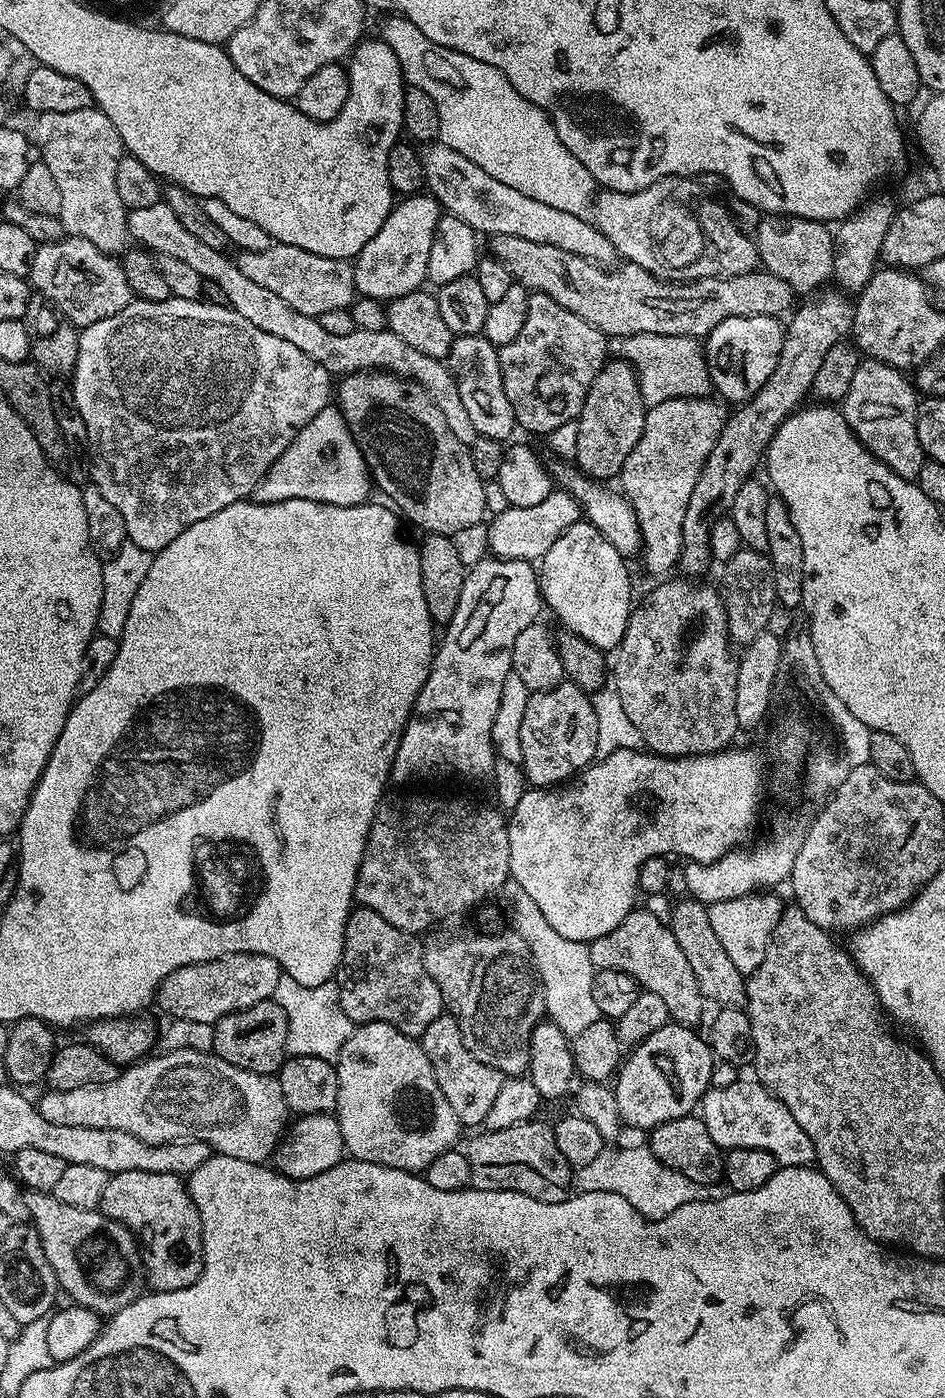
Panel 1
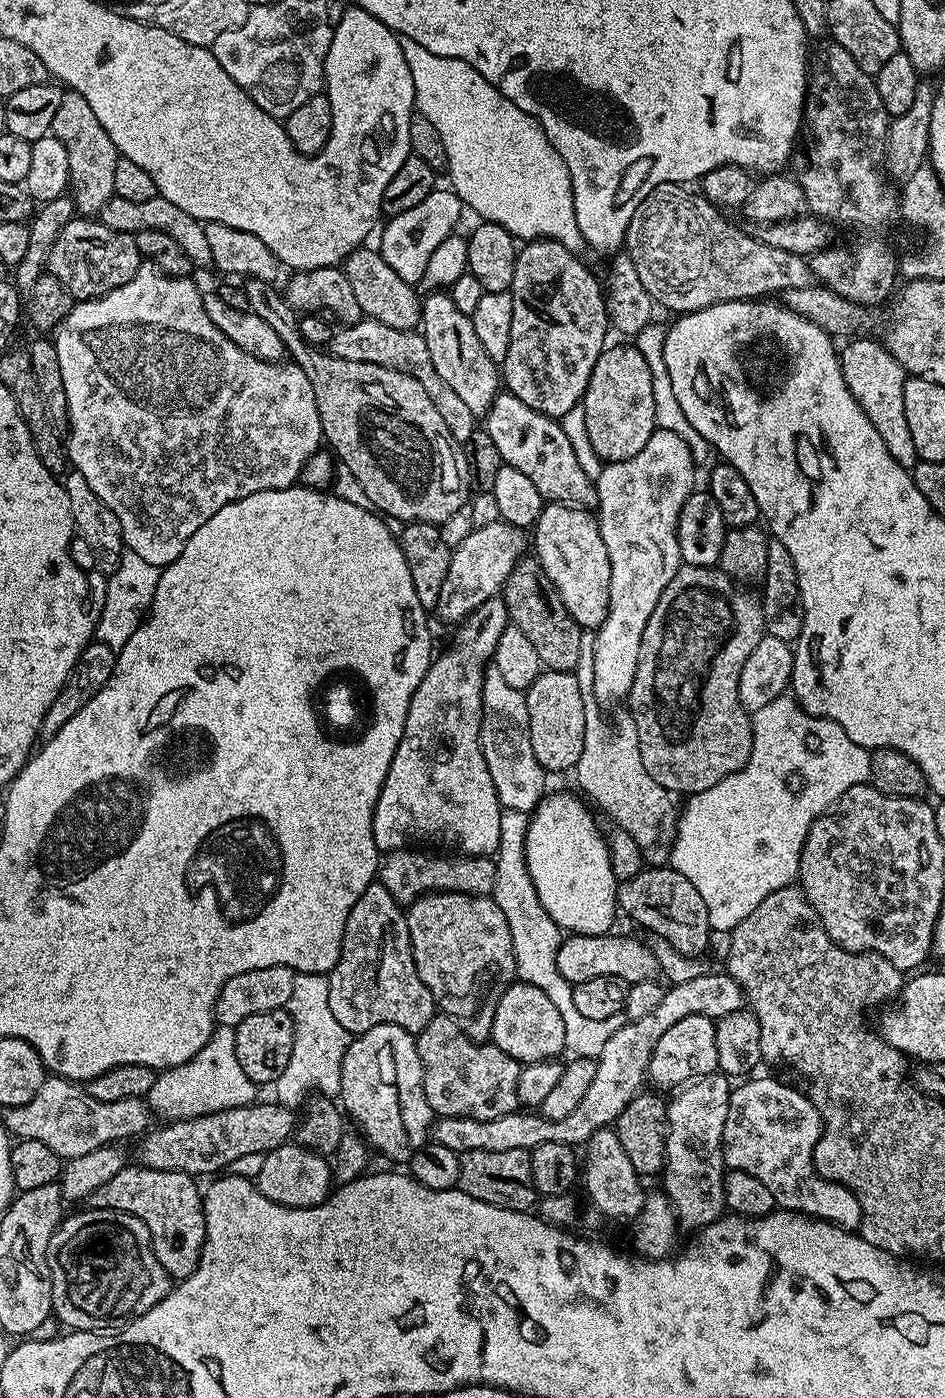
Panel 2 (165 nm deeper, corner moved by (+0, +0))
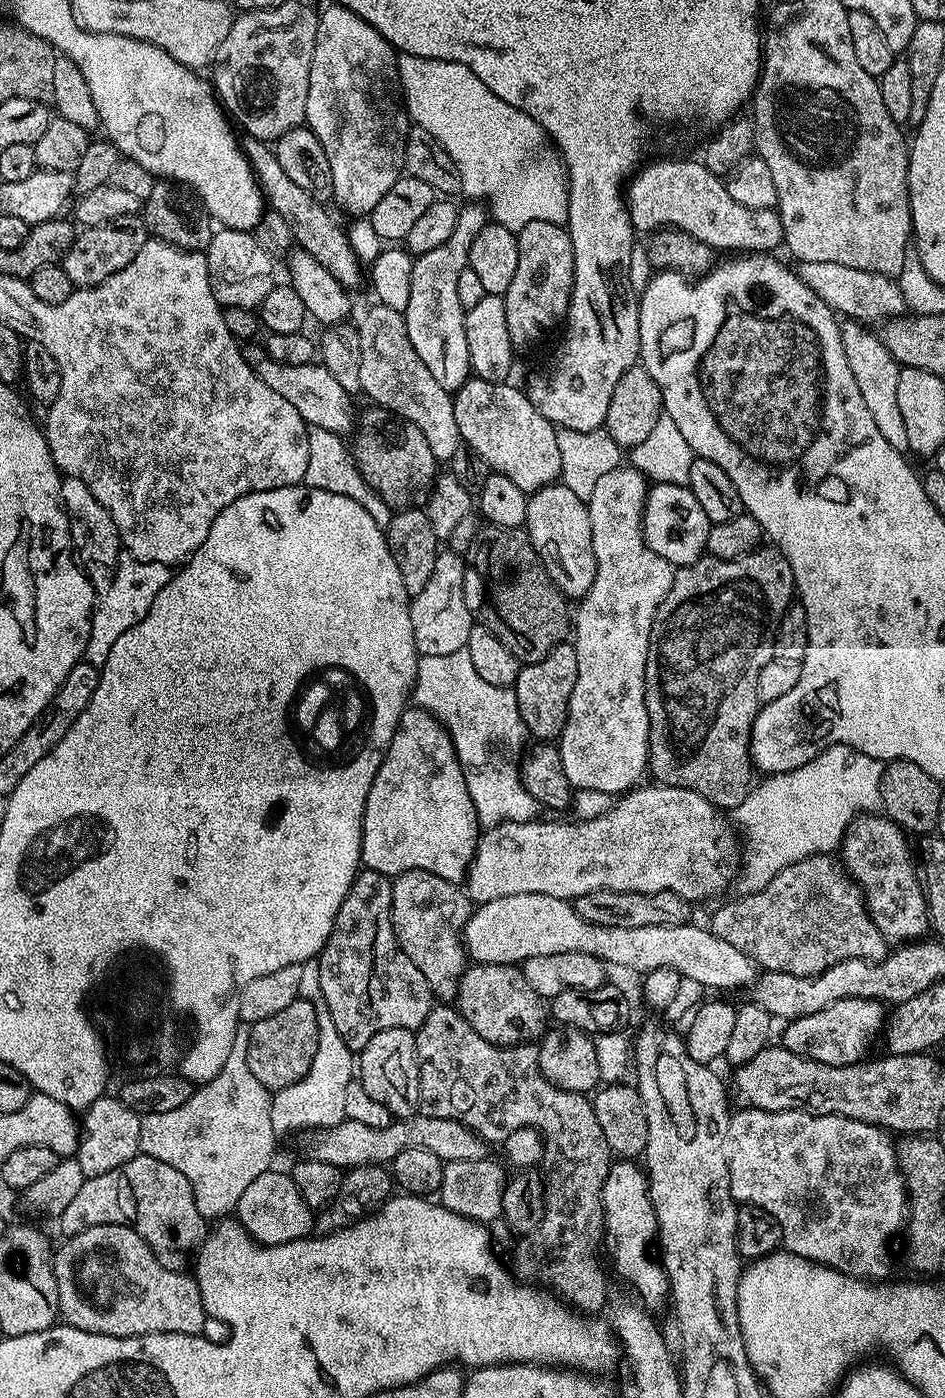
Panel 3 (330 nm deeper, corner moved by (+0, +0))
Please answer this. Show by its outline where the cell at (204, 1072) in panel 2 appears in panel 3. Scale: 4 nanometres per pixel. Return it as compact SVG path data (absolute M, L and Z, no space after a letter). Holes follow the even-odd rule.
M244 1026L237 1027L236 1037L234 1038L234 1046L230 1050L230 1058L226 1058L226 1066L222 1066L222 1070L218 1070L218 1076L212 1080L208 1080L205 1084L199 1085L193 1091L190 1102L186 1102L183 1106L178 1106L178 1110L152 1110L153 1112L140 1117L140 1152L145 1156L153 1156L158 1158L158 1162L166 1162L170 1166L174 1166L174 1170L178 1170L178 1174L186 1174L186 1178L190 1182L190 1186L194 1190L194 1202L198 1206L198 1214L202 1214L205 1218L224 1218L235 1209L238 1198L242 1198L242 1194L246 1190L246 1186L250 1186L250 1182L254 1182L254 1178L258 1178L258 1174L269 1171L273 1167L272 1155L276 1152L276 1143L278 1137L274 1126L270 1122L270 1106L272 1105L272 1092L266 1086L262 1086L262 1082L258 1082L258 1078L254 1078L254 1073L250 1070L250 1062L248 1061L248 1028Z

